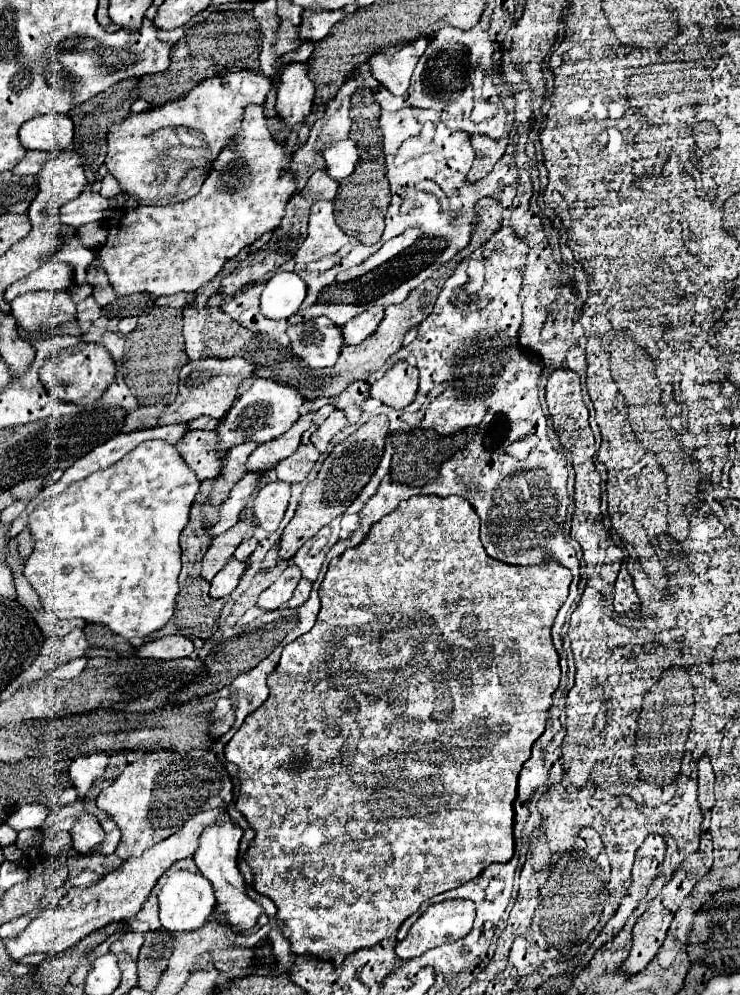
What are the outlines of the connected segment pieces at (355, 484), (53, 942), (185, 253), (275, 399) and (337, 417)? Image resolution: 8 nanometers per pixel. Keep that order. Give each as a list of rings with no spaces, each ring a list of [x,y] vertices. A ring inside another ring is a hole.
[[[373,416],[359,430],[355,430],[343,442],[333,446],[329,456],[323,460],[323,468],[319,470],[317,478],[305,486],[301,494],[301,502],[295,510],[295,516],[291,518],[291,522],[285,526],[281,534],[281,542],[279,542],[281,560],[291,558],[311,536],[315,536],[333,518],[343,514],[347,506],[355,500],[355,496],[369,482],[369,478],[373,476],[379,464],[385,436],[387,436],[387,424],[389,424],[387,416]]]
[[[221,808],[195,814],[189,822],[185,822],[185,826],[177,834],[173,834],[173,838],[167,838],[167,840],[159,842],[157,846],[149,848],[143,856],[125,860],[119,870],[115,870],[111,874],[105,874],[105,878],[101,878],[97,884],[93,884],[89,888],[81,888],[81,890],[73,890],[71,888],[61,898],[61,902],[57,902],[57,906],[43,908],[41,914],[35,920],[31,920],[29,926],[19,936],[3,940],[5,952],[15,962],[19,958],[27,956],[27,954],[61,952],[61,950],[67,950],[69,946],[73,946],[83,936],[103,928],[105,924],[123,922],[123,920],[133,918],[139,912],[139,908],[145,902],[145,898],[149,896],[149,892],[153,890],[157,878],[173,862],[177,862],[181,858],[187,858],[187,856],[193,856],[193,852],[197,850],[199,834],[205,830],[205,826],[211,826],[219,814],[221,814]]]
[[[247,106],[245,112],[243,112],[243,120],[241,120],[241,130],[237,134],[237,138],[233,138],[233,142],[229,142],[229,146],[225,146],[225,150],[221,150],[221,154],[215,158],[203,186],[201,186],[201,192],[185,202],[179,202],[179,204],[173,204],[173,206],[135,206],[135,208],[121,208],[121,210],[115,210],[115,216],[109,220],[109,230],[107,230],[107,240],[105,240],[105,246],[97,248],[95,250],[95,268],[105,272],[109,276],[109,284],[113,286],[117,298],[123,298],[123,296],[129,296],[129,294],[141,294],[141,292],[149,292],[149,294],[155,294],[155,296],[167,296],[167,294],[177,294],[177,292],[195,292],[199,290],[203,284],[207,284],[221,268],[223,264],[229,260],[229,258],[235,258],[239,254],[241,248],[253,244],[257,238],[261,238],[267,230],[275,230],[285,214],[285,204],[287,200],[291,198],[293,190],[295,190],[295,184],[293,184],[293,176],[289,172],[289,160],[291,160],[291,152],[283,150],[283,144],[277,144],[271,136],[271,132],[267,130],[267,124],[265,124],[265,116],[263,116],[263,108],[261,106]]]
[[[247,378],[241,382],[237,390],[237,402],[233,402],[229,414],[219,420],[215,434],[217,434],[217,450],[229,450],[231,446],[245,444],[245,442],[257,442],[265,444],[269,440],[275,440],[283,432],[287,432],[293,422],[299,418],[299,408],[303,406],[305,398],[297,394],[297,390],[277,384],[273,380],[265,378]]]
[[[333,410],[331,414],[329,414],[329,418],[313,432],[313,436],[311,436],[311,442],[315,444],[315,448],[319,450],[319,452],[325,452],[325,448],[327,448],[327,442],[337,434],[337,432],[341,432],[343,428],[345,428],[345,424],[347,424],[347,418],[345,418],[345,412],[343,410]]]

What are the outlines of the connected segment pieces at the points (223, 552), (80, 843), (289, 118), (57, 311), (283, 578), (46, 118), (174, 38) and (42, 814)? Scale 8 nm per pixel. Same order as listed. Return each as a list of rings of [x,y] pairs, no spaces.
[[[239,520],[235,526],[231,526],[229,530],[225,530],[223,534],[215,536],[205,560],[201,560],[201,578],[205,578],[207,582],[213,580],[213,576],[227,564],[227,560],[233,556],[235,548],[249,536],[253,536],[255,532],[255,524],[251,520]]]
[[[81,810],[71,828],[73,850],[79,854],[91,854],[99,842],[103,842],[103,828],[95,814]]]
[[[289,64],[279,76],[277,88],[277,104],[275,110],[279,118],[285,122],[287,130],[293,130],[297,124],[303,124],[311,114],[315,86],[307,78],[305,64]]]
[[[27,292],[11,302],[11,314],[19,328],[35,332],[73,320],[75,304],[67,292]]]
[[[287,566],[283,570],[283,574],[267,590],[263,590],[259,594],[257,606],[263,608],[263,610],[283,608],[289,602],[289,598],[291,598],[299,580],[301,580],[301,570],[297,570],[297,566]]]
[[[41,114],[21,124],[19,142],[25,150],[61,152],[73,142],[73,122],[67,114]]]
[[[179,27],[174,30],[170,30],[170,31],[164,31],[164,30],[158,31],[159,39],[164,42],[169,42],[171,44],[175,44],[181,38],[183,38],[183,36],[185,36],[185,32],[182,27]]]
[[[27,804],[27,806],[21,806],[19,810],[15,810],[7,818],[7,824],[15,832],[21,832],[25,828],[41,828],[45,818],[47,818],[47,808],[45,806],[41,806],[41,804]]]

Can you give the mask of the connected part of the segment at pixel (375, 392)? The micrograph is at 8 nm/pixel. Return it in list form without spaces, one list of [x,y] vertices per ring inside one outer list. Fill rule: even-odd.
[[[399,360],[387,370],[383,378],[371,384],[369,396],[381,400],[391,408],[401,410],[413,402],[417,394],[417,386],[419,386],[417,368],[409,366],[405,360]]]

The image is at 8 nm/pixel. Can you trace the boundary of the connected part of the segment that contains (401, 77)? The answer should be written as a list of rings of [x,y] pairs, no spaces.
[[[419,38],[397,50],[393,56],[385,56],[385,54],[371,56],[369,68],[373,78],[391,94],[403,96],[409,88],[409,78],[413,74],[415,64],[427,48],[427,42],[429,42],[427,38]]]

